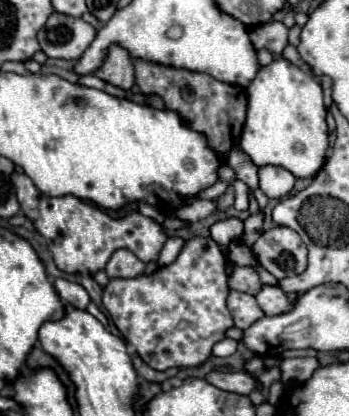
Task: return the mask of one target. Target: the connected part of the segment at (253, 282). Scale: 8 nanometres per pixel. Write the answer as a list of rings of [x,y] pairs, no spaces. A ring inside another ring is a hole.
[[[237,266],[229,278],[229,288],[247,294],[257,294],[263,288],[263,284],[259,272],[253,266]]]

